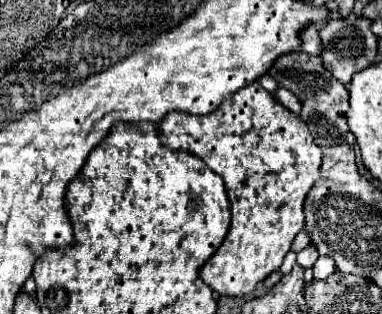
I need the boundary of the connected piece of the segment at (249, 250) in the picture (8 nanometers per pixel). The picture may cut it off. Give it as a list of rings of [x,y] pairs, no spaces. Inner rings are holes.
[[[257,81],[235,91],[229,99],[225,99],[213,113],[209,115],[187,115],[179,111],[171,111],[159,123],[159,139],[165,147],[173,151],[189,151],[205,161],[209,169],[213,169],[225,181],[225,191],[231,203],[231,227],[221,243],[221,247],[205,261],[199,269],[199,277],[219,295],[245,297],[253,293],[257,283],[261,283],[267,275],[277,271],[283,263],[283,257],[291,249],[295,235],[305,225],[303,201],[319,179],[321,167],[321,149],[311,139],[307,125],[289,109],[273,99],[269,91],[265,91]]]

